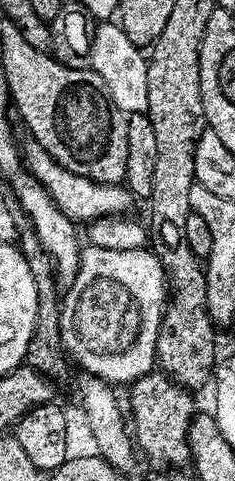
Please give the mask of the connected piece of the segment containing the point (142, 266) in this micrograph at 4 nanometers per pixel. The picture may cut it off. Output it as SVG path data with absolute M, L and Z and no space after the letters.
M93 245L81 248L78 271L65 289L68 290L65 293L63 290L60 306L60 343L65 354L75 364L77 361L85 374L101 377L109 383L132 383L153 372L160 318L169 292L162 263L151 248L134 251L106 251L106 247Z

